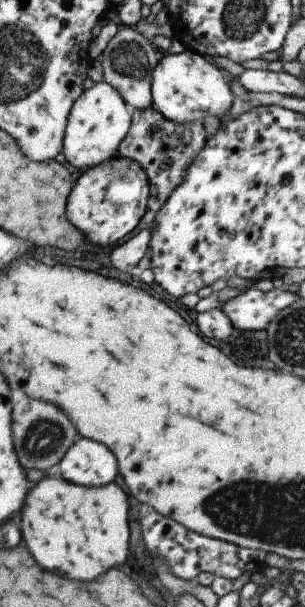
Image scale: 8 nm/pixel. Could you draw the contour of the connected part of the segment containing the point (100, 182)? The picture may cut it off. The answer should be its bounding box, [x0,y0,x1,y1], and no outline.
[65,155,148,246]

